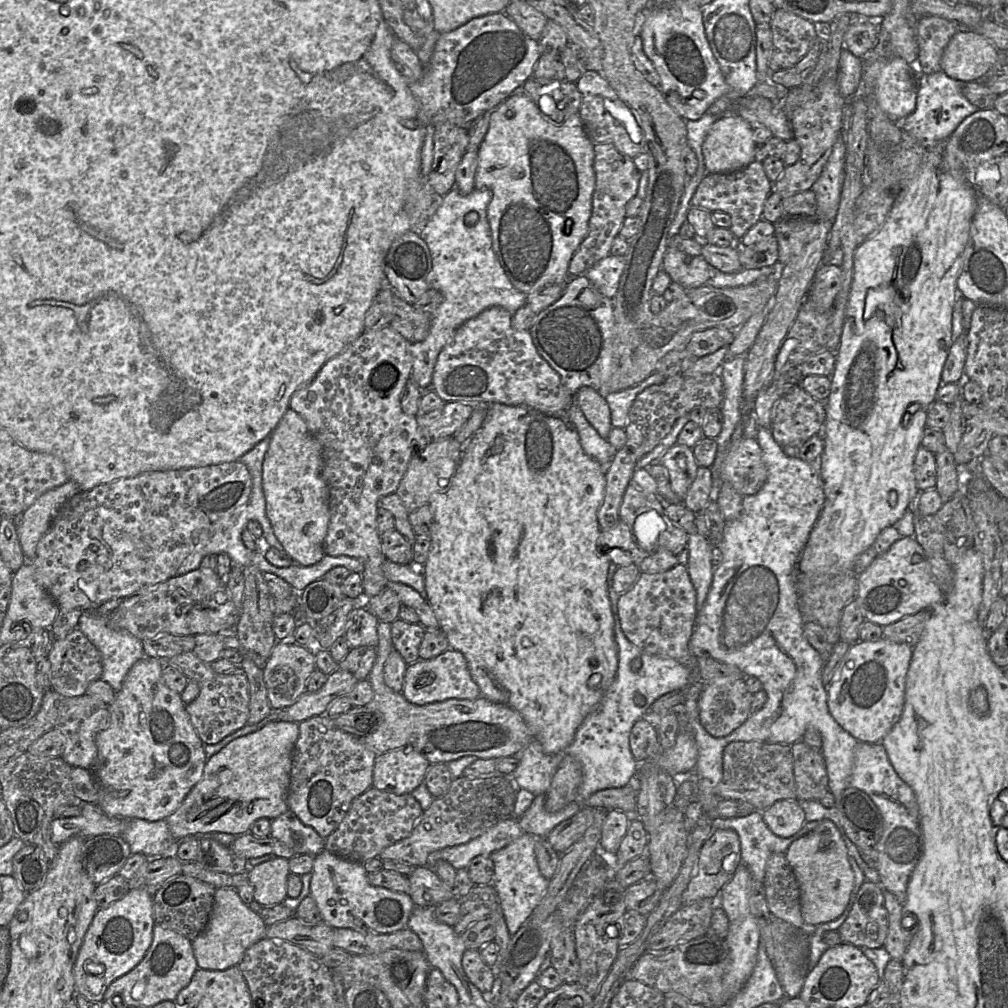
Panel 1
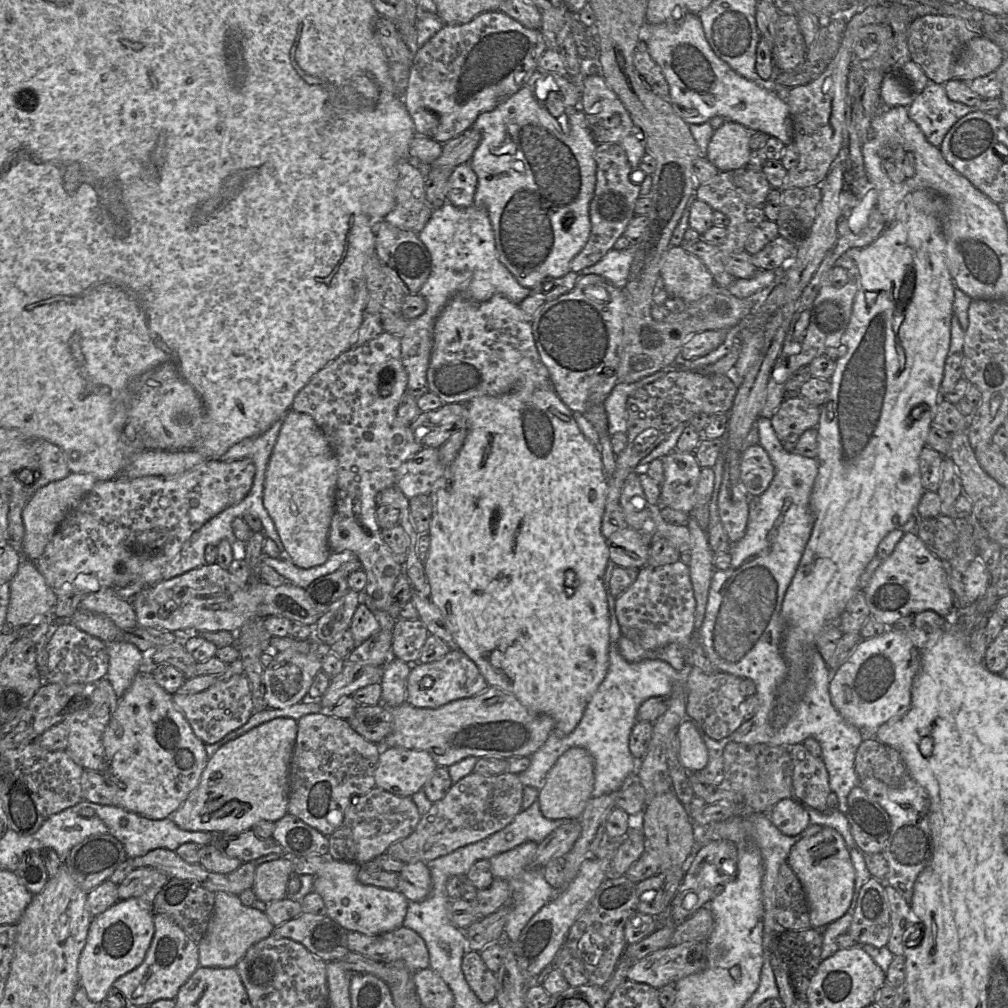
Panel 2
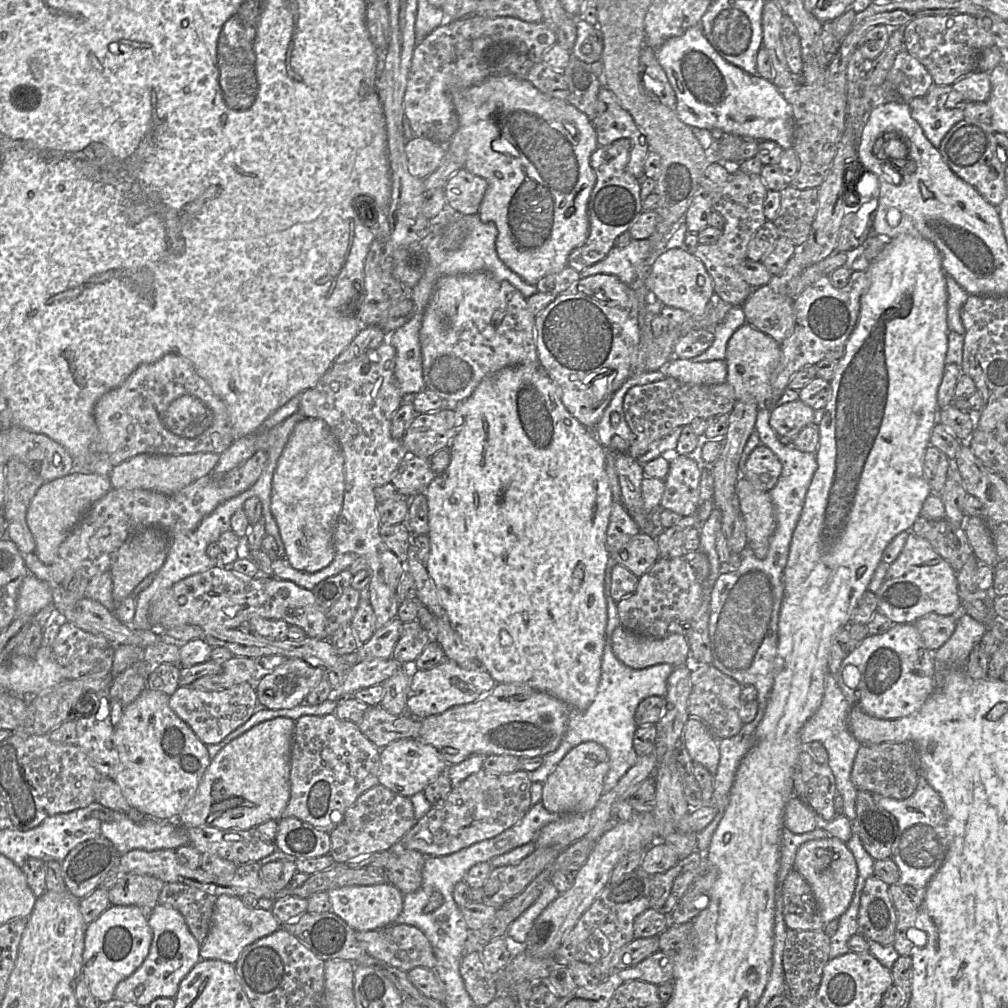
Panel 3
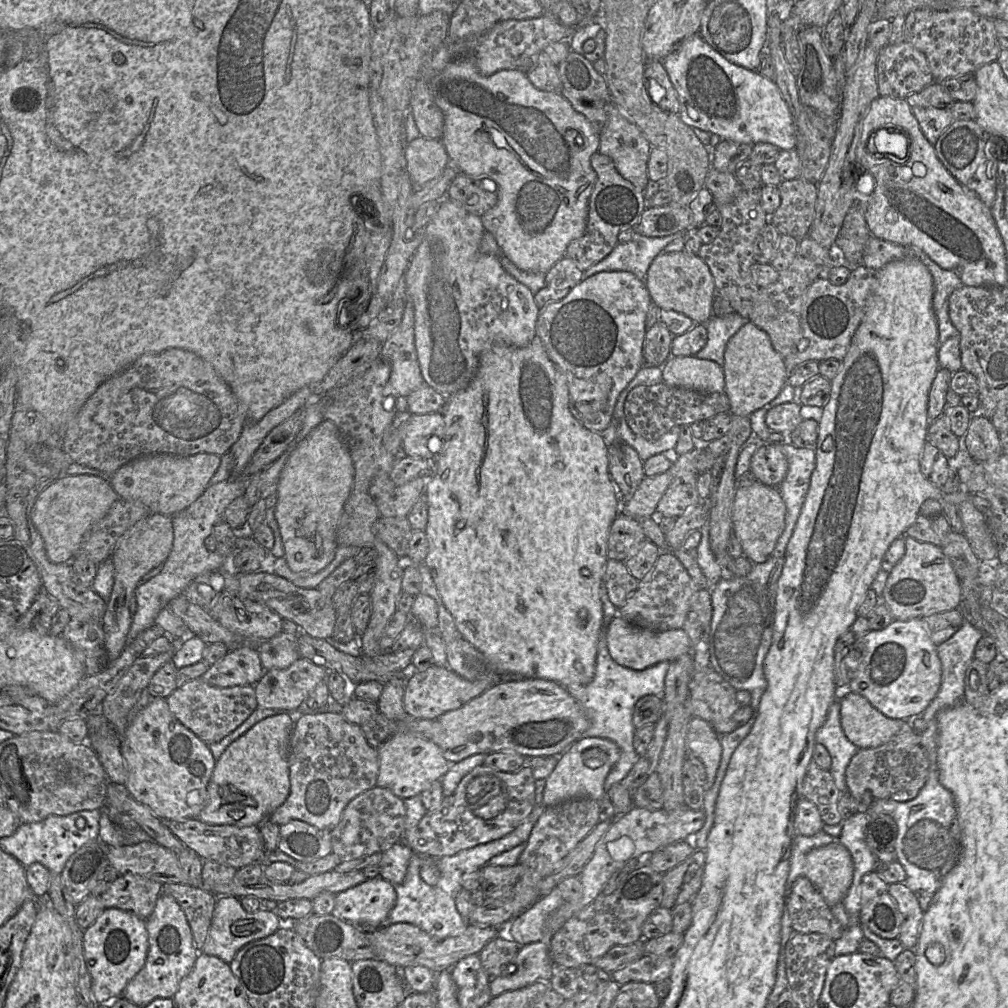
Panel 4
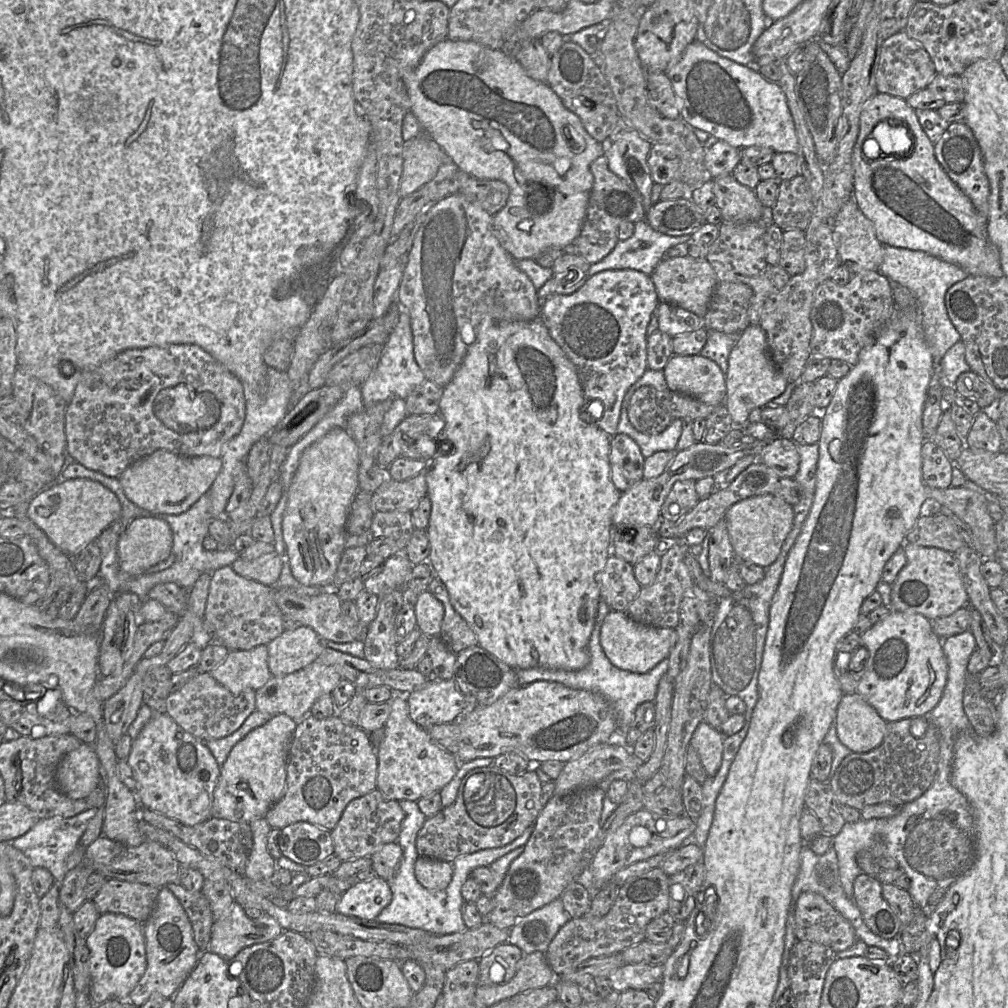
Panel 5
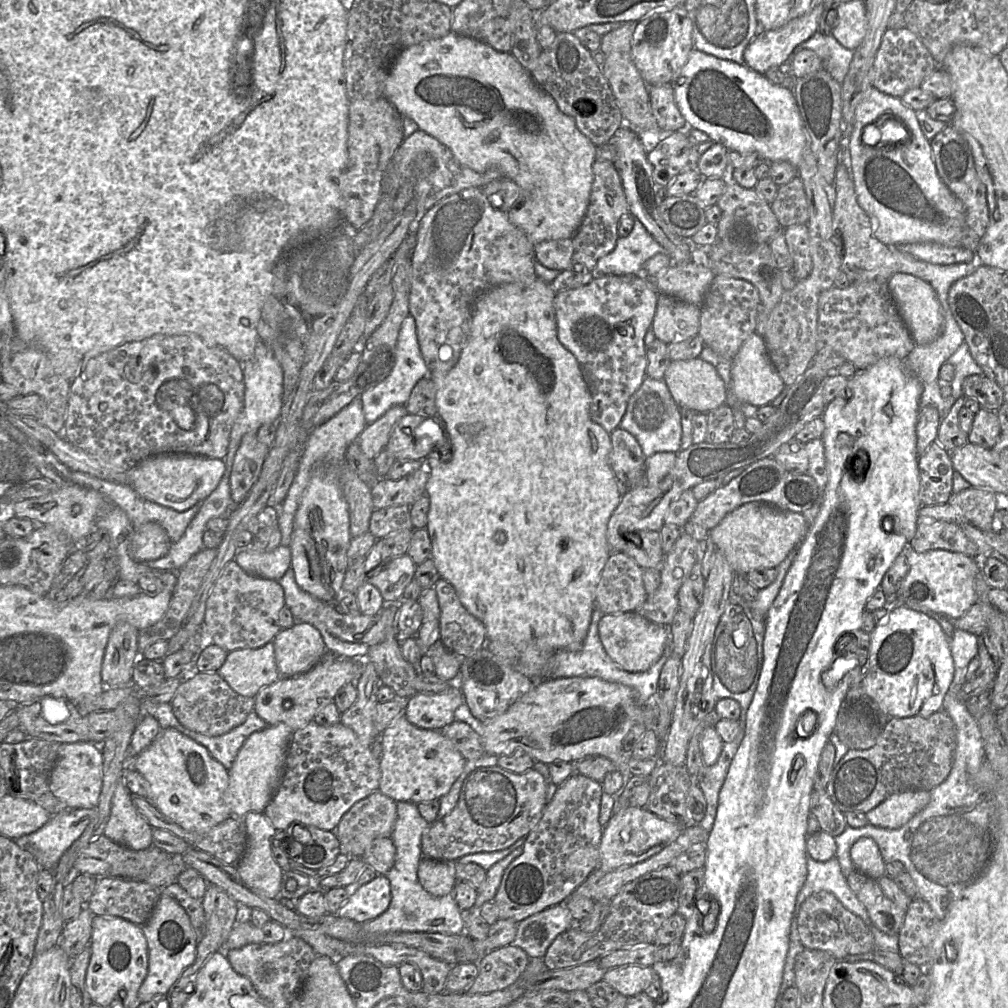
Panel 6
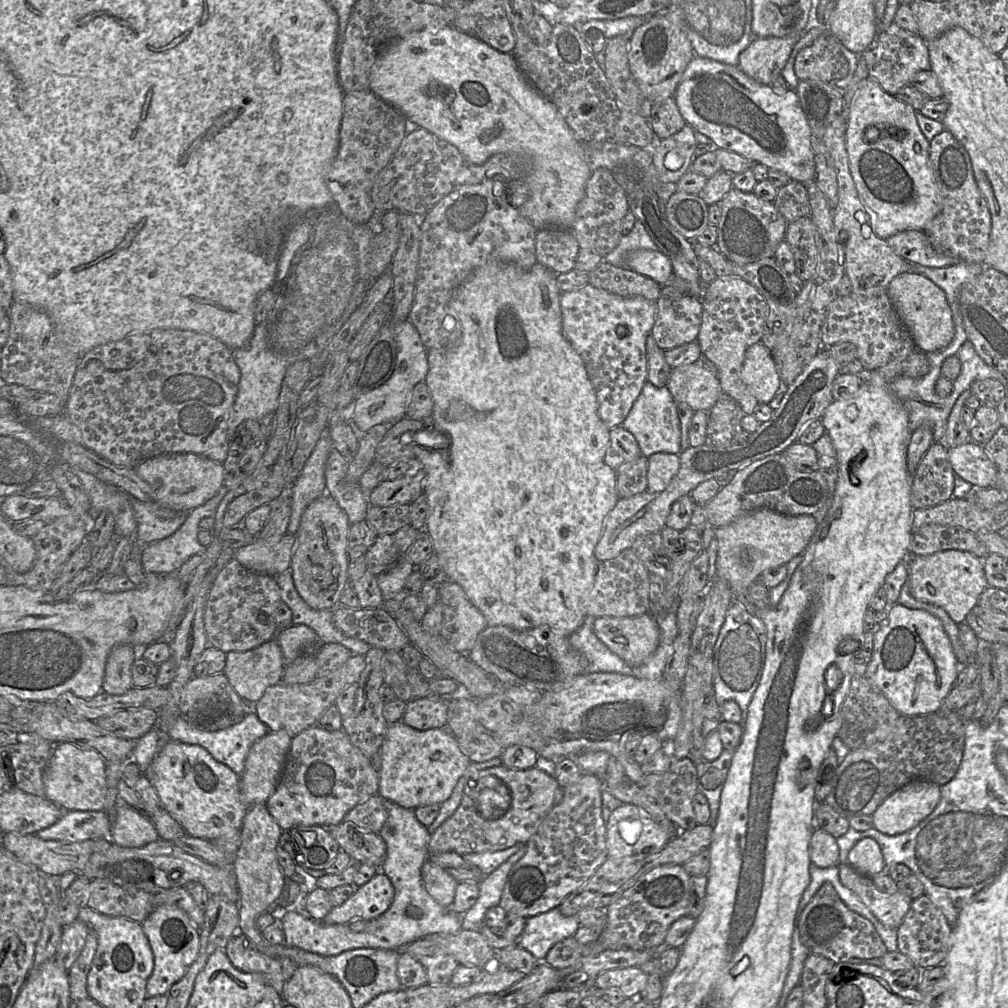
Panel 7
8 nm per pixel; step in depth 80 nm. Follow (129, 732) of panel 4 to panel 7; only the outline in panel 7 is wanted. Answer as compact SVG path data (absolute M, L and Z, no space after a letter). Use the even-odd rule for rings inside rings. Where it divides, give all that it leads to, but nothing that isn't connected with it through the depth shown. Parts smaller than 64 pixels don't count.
M169 740L157 752L144 775L155 788L167 812L188 835L212 841L228 832L241 829L243 819L250 807L241 799L239 776L226 765L214 760L203 747Z

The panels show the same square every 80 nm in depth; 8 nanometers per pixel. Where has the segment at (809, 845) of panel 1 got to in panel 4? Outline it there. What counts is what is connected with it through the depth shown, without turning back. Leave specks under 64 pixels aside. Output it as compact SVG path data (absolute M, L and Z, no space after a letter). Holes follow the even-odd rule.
M838 841L810 850L805 858L806 877L833 907L845 898L852 882L853 862Z

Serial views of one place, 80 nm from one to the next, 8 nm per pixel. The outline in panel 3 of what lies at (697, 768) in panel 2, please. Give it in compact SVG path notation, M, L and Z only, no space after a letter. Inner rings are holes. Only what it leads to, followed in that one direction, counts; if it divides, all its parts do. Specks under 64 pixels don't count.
M689 717L683 730L682 744L692 762L701 764L714 777L719 764L719 747L706 725Z

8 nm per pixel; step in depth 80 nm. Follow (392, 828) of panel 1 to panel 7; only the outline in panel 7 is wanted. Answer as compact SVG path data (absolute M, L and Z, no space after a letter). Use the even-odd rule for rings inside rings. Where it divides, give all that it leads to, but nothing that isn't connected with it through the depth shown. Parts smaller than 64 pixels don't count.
M375 794L352 808L343 822L352 823L364 832L379 834L387 817L383 798L379 794Z

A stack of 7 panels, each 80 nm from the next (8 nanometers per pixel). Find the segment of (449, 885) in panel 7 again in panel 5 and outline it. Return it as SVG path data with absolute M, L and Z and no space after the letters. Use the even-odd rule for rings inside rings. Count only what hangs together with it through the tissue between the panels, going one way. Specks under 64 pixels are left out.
M419 856L415 863L415 876L428 890L442 891L452 880L452 863L434 858Z

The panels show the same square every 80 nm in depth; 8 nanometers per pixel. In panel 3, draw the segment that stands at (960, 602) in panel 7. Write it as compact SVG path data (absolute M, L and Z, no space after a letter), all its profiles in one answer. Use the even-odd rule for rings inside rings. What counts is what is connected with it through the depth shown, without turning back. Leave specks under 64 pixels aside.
M914 533L908 534L898 558L889 565L885 581L876 596L877 610L894 624L914 623L928 613L947 616L961 612L956 572L927 539Z

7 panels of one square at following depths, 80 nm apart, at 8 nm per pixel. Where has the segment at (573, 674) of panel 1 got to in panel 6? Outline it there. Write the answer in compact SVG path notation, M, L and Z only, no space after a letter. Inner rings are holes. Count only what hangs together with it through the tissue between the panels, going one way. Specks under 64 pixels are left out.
M536 278L529 286L510 283L493 287L474 301L469 336L458 361L443 376L434 376L432 372L428 375L436 388L436 415L443 425L444 444L431 450L424 460L429 472L425 494L430 499L426 529L432 543L431 559L441 578L453 585L463 606L485 625L487 641L506 642L517 649L533 647L544 653L581 649L595 609L598 580L610 556L607 524L624 490L609 465L610 433L591 419L592 396L580 365L558 339L554 296L550 285Z

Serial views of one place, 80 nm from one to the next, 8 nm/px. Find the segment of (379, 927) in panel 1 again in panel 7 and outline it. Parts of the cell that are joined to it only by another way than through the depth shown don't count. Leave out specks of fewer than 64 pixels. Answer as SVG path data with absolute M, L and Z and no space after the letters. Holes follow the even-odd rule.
M379 870L366 884L343 904L333 907L323 919L326 924L348 924L353 920L373 920L385 913L393 903L394 886L390 879Z

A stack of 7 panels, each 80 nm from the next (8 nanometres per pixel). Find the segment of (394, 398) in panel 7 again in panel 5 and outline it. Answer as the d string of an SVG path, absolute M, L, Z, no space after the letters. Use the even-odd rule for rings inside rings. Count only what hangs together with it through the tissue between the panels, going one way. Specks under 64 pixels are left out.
M406 308L401 309L399 321L383 344L379 362L366 381L361 384L364 405L393 399L406 399L413 389L425 380L425 375L414 357L411 318Z

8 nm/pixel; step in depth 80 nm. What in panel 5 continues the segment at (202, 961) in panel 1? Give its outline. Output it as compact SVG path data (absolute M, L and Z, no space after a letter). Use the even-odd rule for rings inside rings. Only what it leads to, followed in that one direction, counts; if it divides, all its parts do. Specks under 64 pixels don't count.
M234 902L230 914L214 922L207 951L231 961L242 949L271 941L282 932L273 917L262 913L259 918L250 919Z

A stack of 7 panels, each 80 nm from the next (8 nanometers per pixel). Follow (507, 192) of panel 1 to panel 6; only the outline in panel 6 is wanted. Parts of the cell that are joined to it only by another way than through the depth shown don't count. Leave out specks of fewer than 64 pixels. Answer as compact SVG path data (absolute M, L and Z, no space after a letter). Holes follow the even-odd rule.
M450 31L443 37L423 41L400 51L390 65L383 94L403 117L411 118L417 123L419 129L446 145L463 166L478 173L497 169L502 177L507 177L518 185L519 197L508 211L508 218L514 226L525 233L532 244L572 238L587 208L592 184L592 165L596 160L598 147L577 128L572 117L560 111L554 98L537 85L530 72L524 69L510 52L497 51L481 40Z

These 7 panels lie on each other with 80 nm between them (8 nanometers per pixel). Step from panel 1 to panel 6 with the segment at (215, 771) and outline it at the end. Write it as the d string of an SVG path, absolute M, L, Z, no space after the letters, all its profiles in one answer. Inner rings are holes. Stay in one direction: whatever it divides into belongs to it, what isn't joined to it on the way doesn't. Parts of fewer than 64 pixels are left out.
M278 723L254 732L246 739L228 770L228 787L223 795L223 800L234 817L243 818L250 812L264 813L281 785L285 757L293 732L287 724Z

